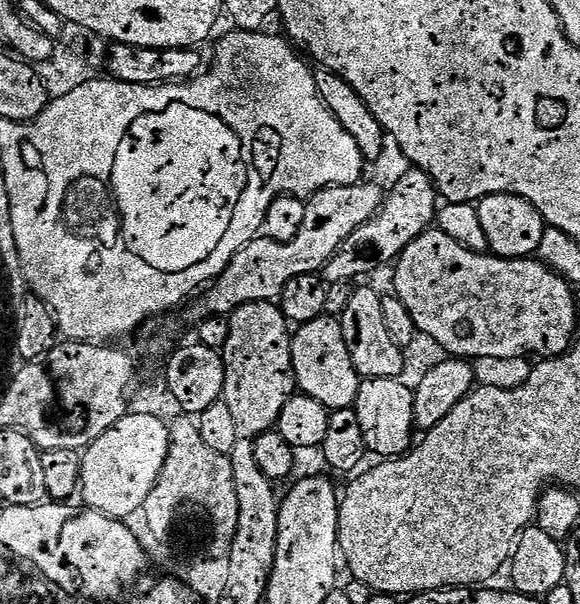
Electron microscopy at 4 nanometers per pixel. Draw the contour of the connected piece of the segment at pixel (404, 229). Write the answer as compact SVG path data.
M417 167L406 170L397 187L386 195L378 215L354 231L322 270L322 279L328 285L355 282L357 278L367 276L387 264L392 265L412 242L434 225L439 211L438 188L427 172Z

